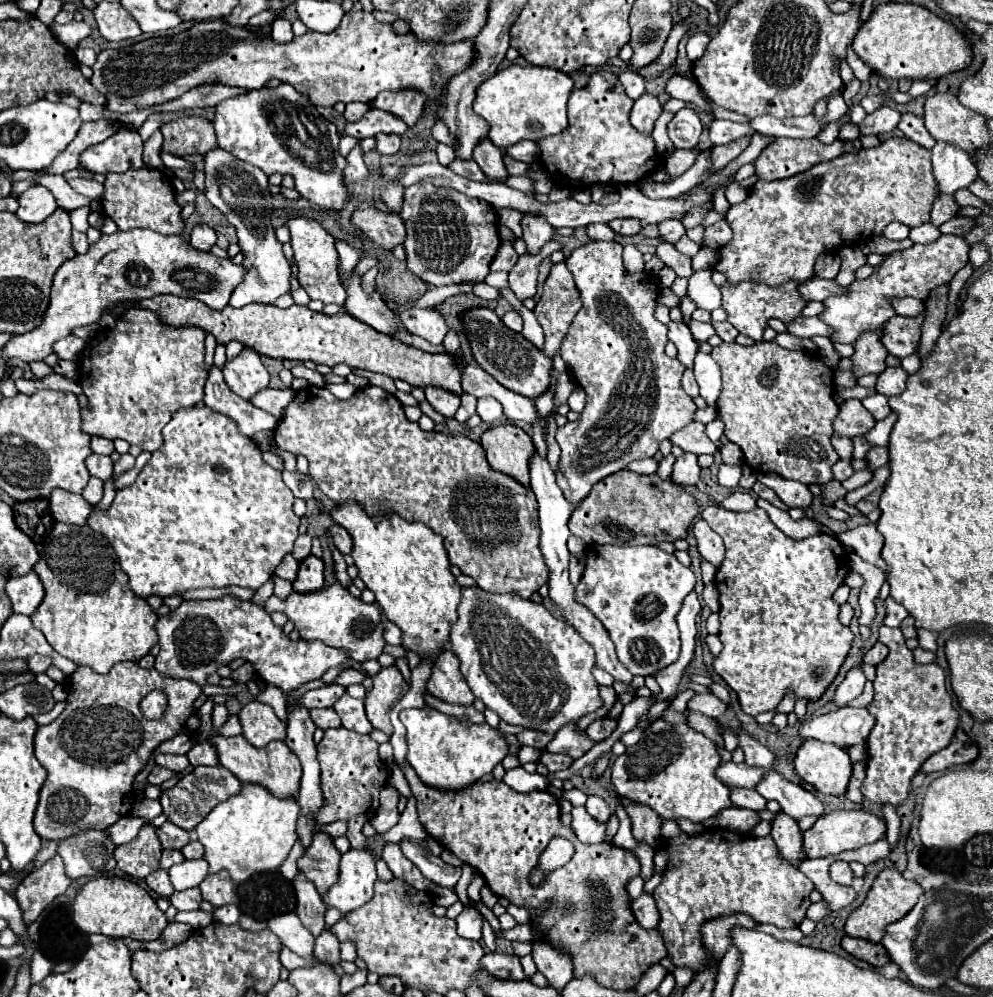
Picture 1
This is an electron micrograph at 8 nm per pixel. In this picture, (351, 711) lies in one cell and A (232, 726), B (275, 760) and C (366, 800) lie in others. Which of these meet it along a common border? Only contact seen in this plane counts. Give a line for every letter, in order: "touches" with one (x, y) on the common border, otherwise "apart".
A: apart
B: apart
C: touches (354, 731)

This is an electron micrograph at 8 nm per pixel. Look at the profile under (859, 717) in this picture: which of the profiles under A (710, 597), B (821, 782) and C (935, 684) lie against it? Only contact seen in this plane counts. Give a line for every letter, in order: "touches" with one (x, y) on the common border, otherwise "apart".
A: apart
B: touches (822, 741)
C: touches (873, 724)

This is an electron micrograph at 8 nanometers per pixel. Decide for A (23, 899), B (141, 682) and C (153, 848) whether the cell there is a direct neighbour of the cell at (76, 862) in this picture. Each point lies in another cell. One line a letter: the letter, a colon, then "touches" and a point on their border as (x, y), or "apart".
A: touches (64, 866)
B: touches (82, 831)
C: touches (114, 857)

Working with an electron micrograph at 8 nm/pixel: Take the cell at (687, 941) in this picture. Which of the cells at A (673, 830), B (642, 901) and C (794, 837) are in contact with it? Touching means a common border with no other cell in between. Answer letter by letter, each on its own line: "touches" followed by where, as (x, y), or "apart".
A: touches (674, 837)
B: touches (657, 909)
C: touches (780, 853)

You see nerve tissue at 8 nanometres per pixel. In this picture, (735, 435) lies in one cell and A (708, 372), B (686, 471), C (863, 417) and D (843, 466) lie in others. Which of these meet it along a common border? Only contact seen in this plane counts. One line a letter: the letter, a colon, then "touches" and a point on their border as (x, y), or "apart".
A: touches (721, 378)
B: apart
C: touches (834, 419)
D: touches (831, 469)

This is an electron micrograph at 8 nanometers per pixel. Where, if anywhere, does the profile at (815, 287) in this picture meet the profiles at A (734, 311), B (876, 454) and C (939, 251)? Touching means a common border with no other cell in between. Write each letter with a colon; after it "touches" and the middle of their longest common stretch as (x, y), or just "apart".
A: touches (801, 294)
B: apart
C: touches (835, 294)

